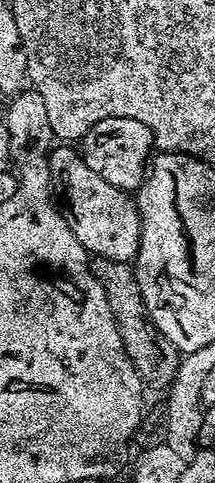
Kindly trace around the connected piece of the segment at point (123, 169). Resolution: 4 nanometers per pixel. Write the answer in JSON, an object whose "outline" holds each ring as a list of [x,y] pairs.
{"outline":[[[103,117],[103,121],[95,121],[85,135],[80,136],[79,158],[83,169],[95,177],[95,181],[103,181],[107,189],[115,189],[119,193],[137,195],[146,186],[145,171],[141,168],[141,154],[145,146],[151,143],[147,125],[143,121],[135,121],[135,117]]]}

